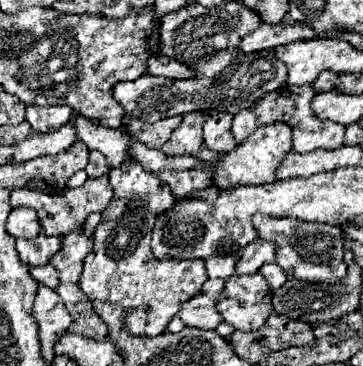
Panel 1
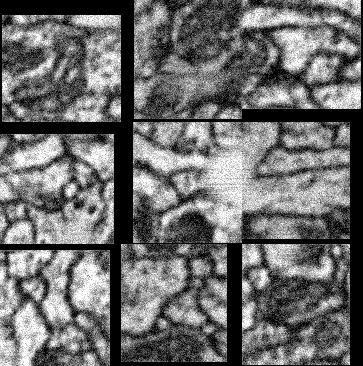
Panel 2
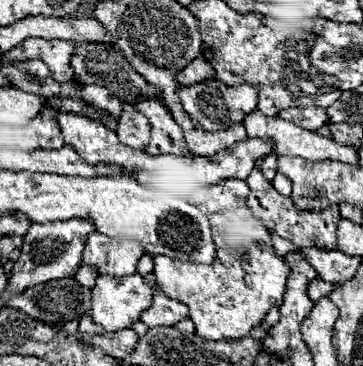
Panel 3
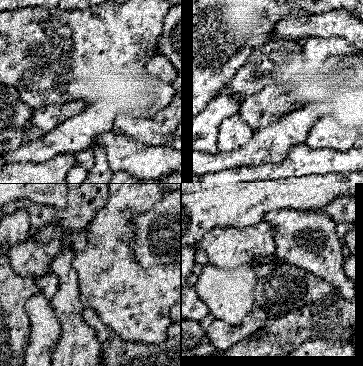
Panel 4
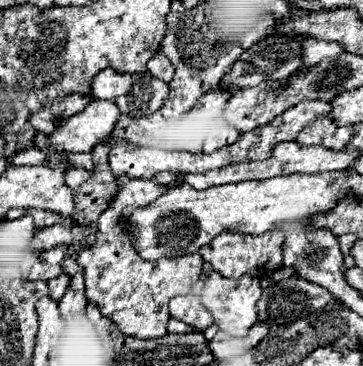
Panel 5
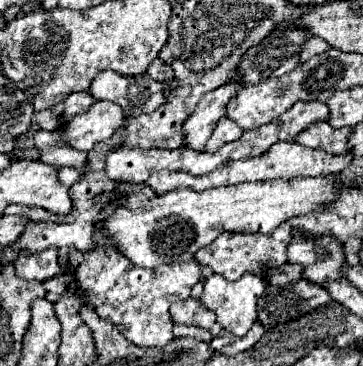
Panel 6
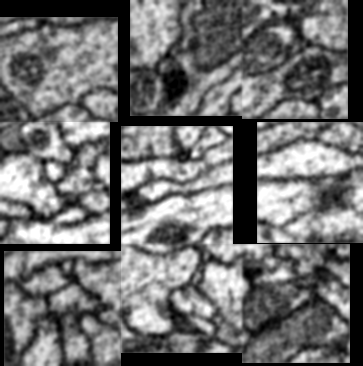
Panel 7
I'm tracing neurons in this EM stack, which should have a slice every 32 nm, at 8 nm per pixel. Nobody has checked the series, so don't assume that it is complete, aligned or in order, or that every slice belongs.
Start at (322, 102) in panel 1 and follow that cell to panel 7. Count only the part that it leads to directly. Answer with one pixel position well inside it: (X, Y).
(337, 105)

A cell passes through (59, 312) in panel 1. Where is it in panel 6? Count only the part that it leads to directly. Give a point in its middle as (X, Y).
(39, 360)

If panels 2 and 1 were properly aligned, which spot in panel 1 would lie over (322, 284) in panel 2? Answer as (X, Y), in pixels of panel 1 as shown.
(334, 286)

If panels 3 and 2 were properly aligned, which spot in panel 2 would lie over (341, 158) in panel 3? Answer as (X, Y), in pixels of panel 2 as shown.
(4, 171)

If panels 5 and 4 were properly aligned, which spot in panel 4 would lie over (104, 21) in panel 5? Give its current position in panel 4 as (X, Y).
(104, 25)

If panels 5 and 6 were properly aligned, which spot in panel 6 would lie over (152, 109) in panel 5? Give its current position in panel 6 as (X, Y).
(153, 109)

